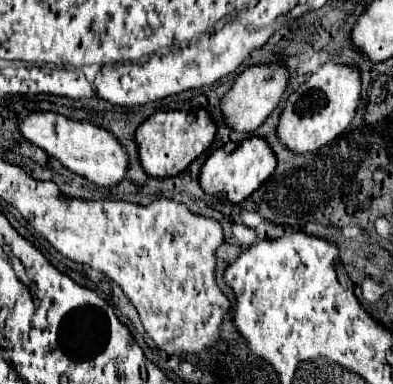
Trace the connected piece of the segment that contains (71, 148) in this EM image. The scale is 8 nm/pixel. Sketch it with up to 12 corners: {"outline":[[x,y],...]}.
{"outline":[[57,112],[19,130],[97,186],[117,186],[129,154],[113,132]]}

